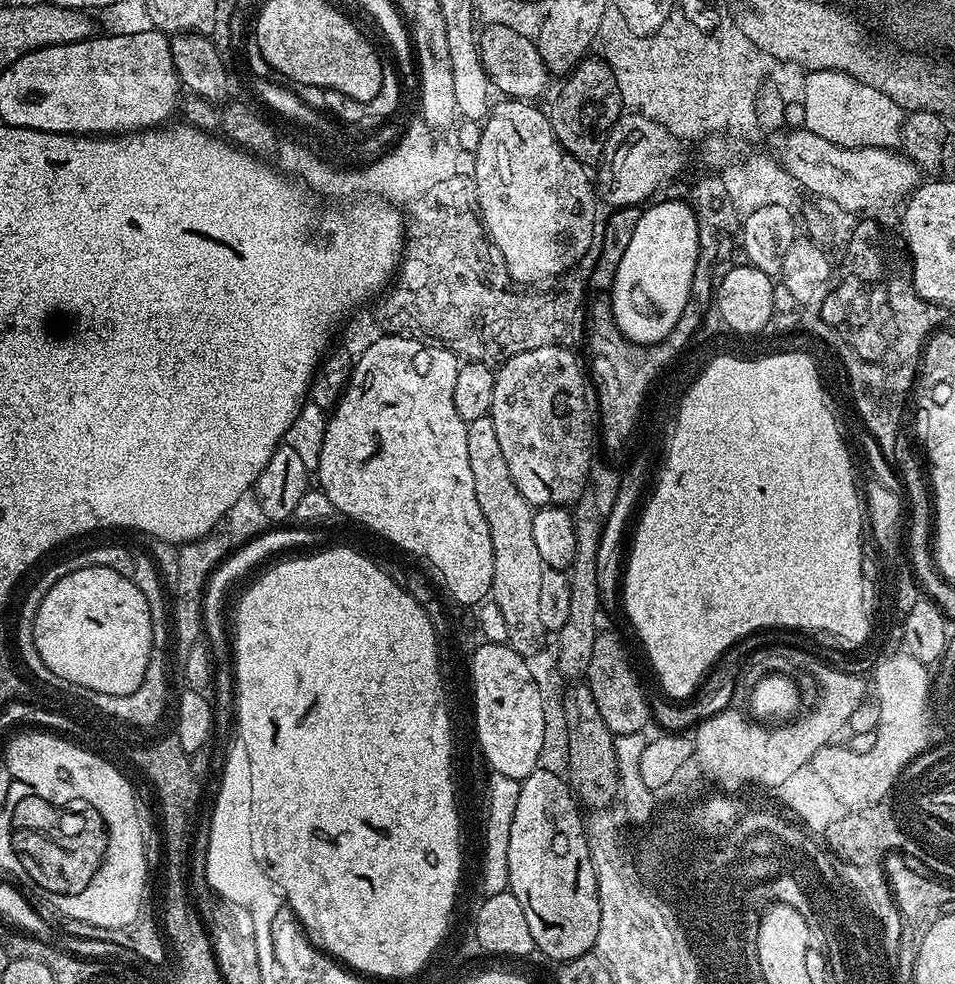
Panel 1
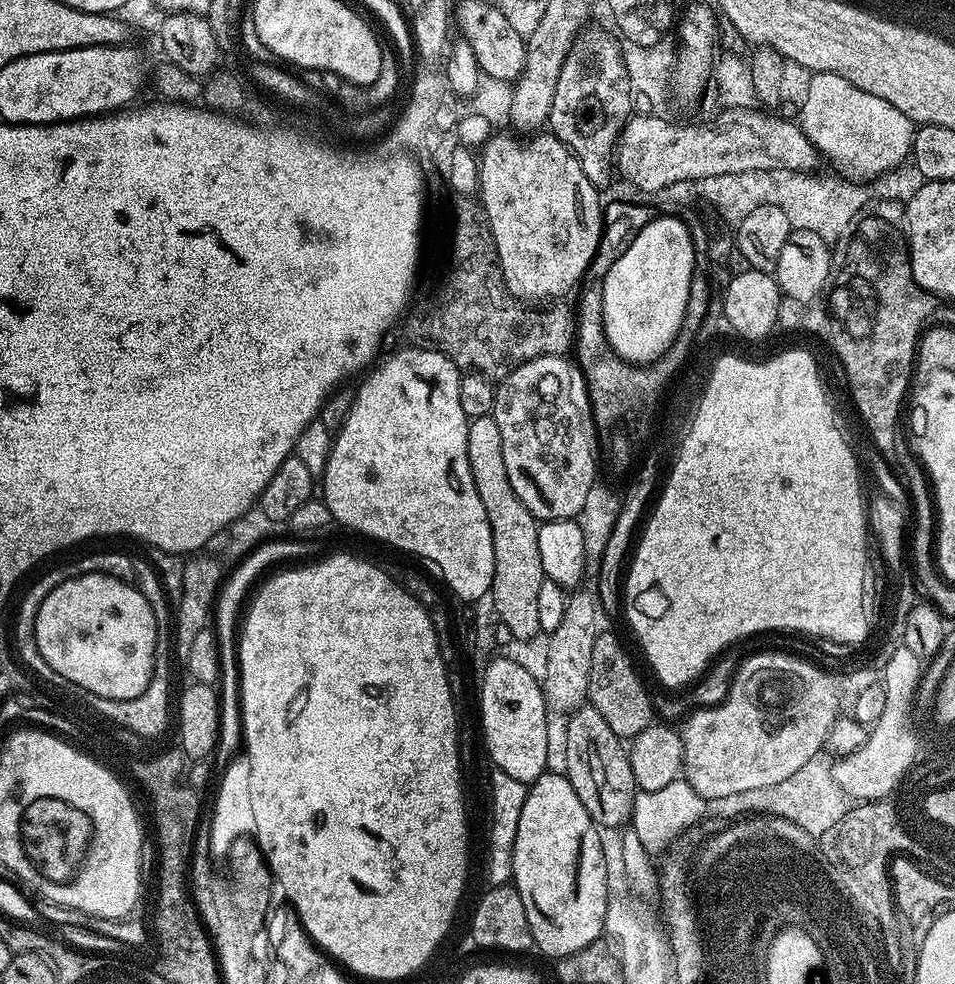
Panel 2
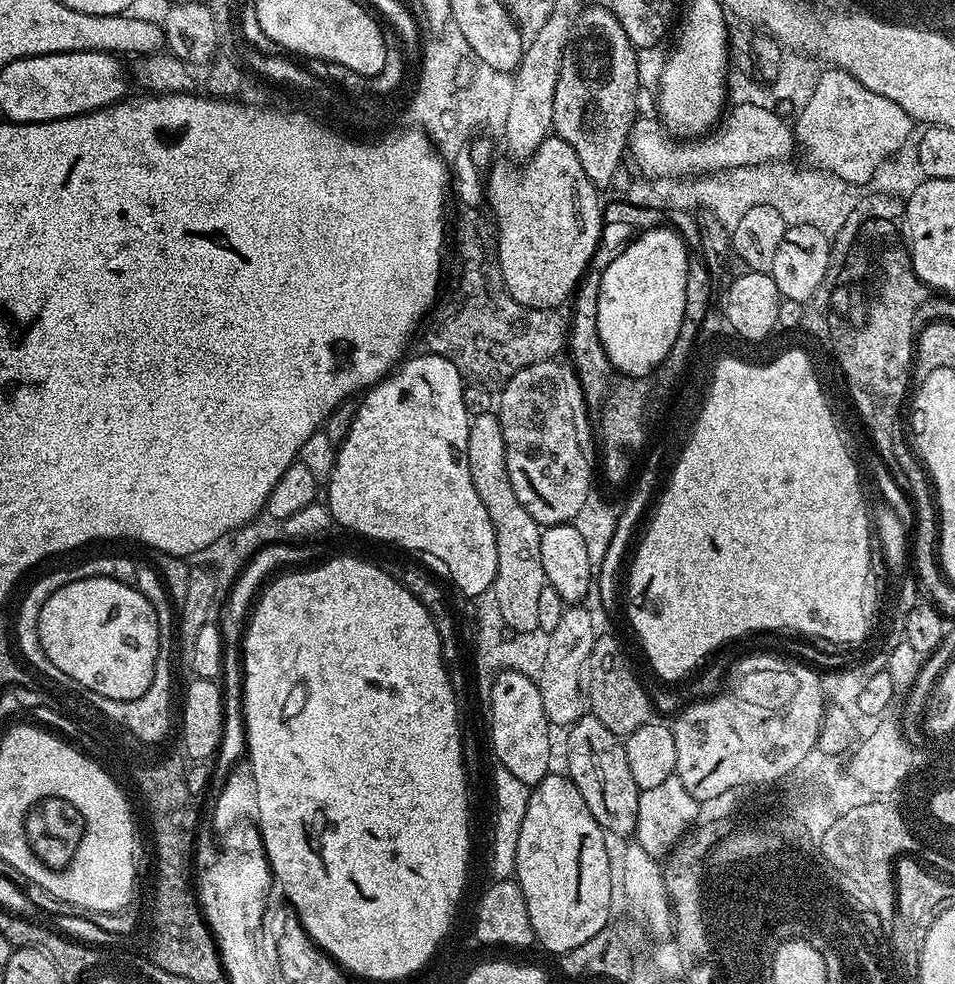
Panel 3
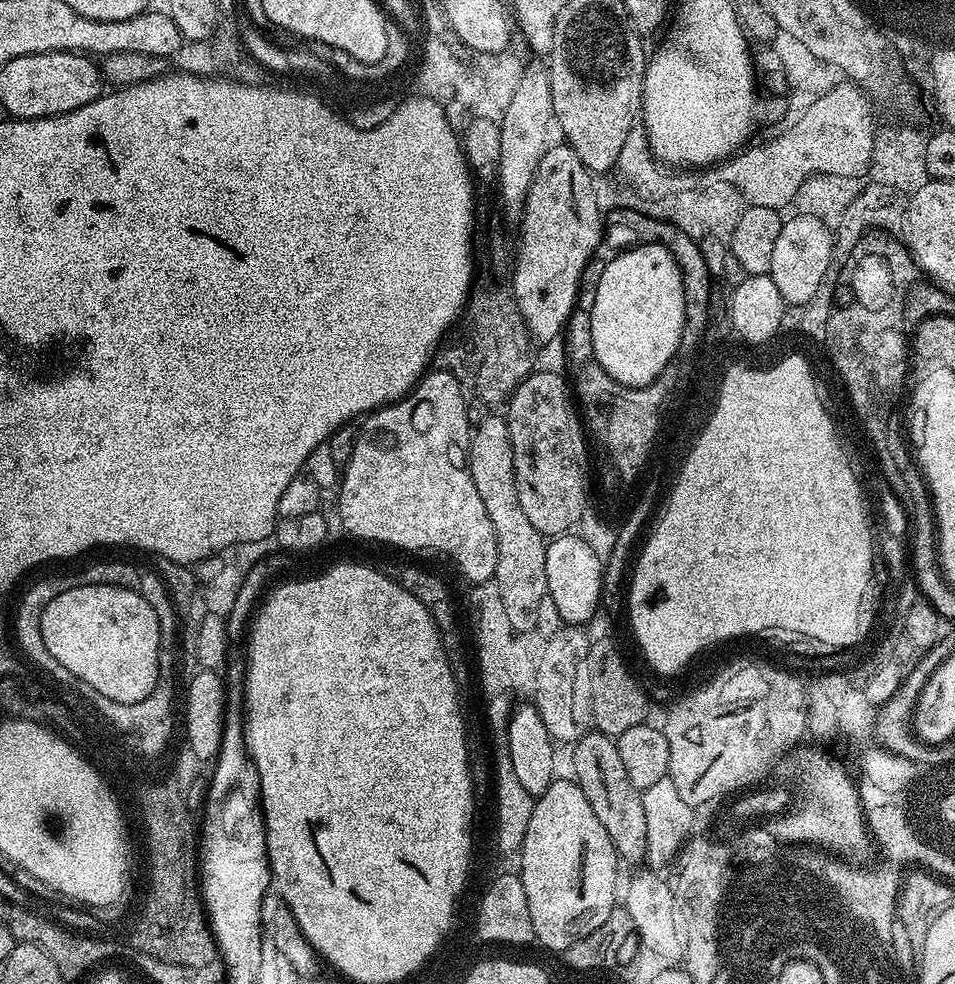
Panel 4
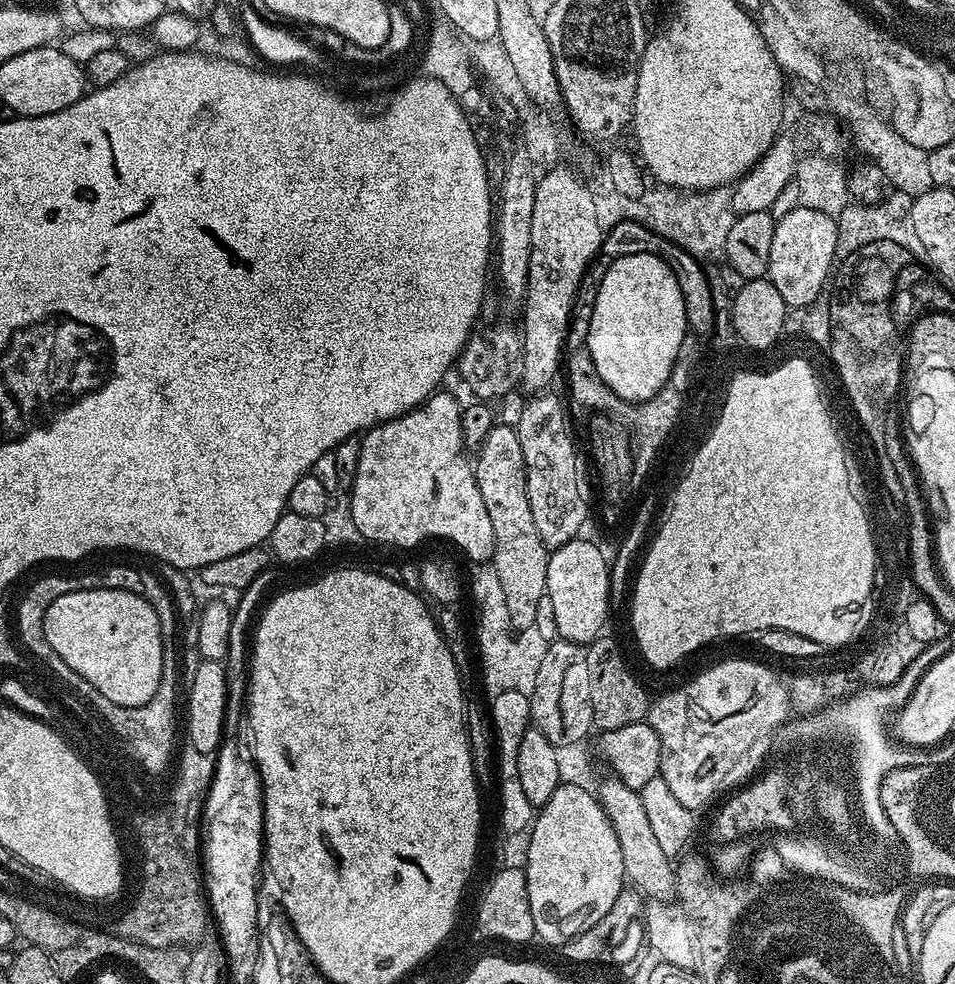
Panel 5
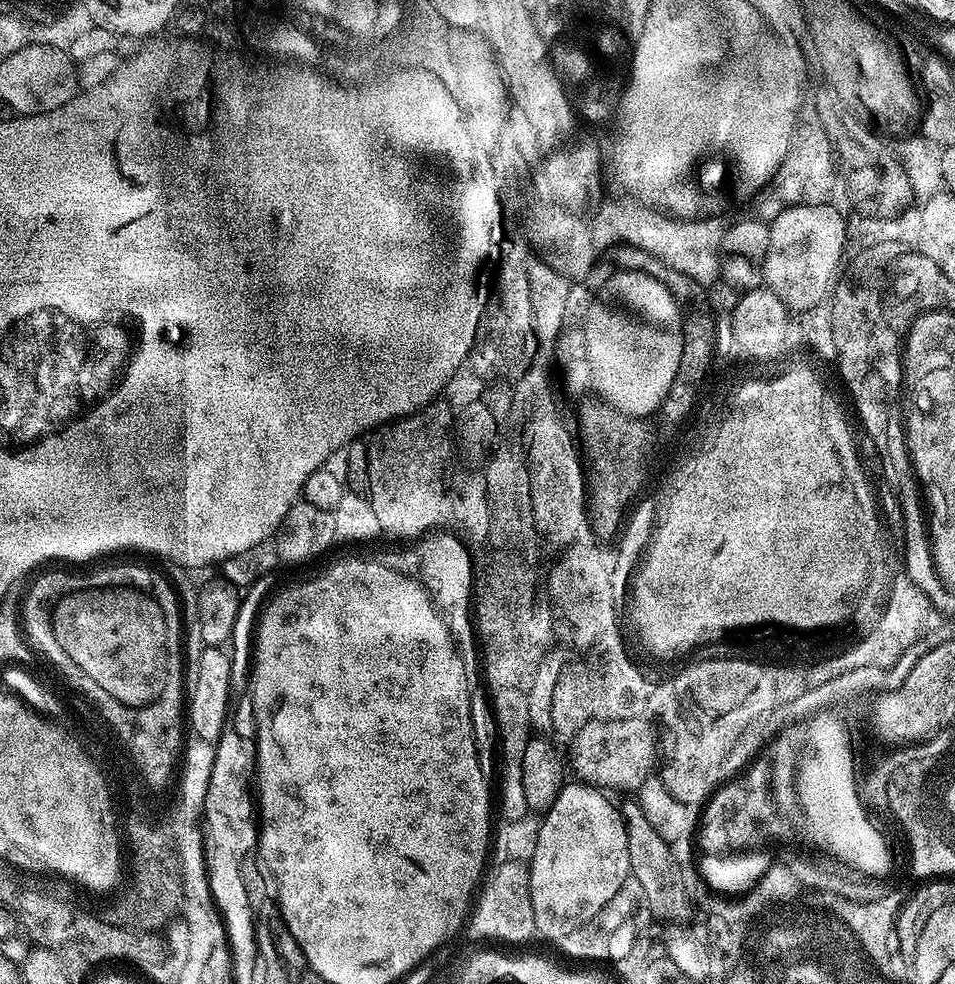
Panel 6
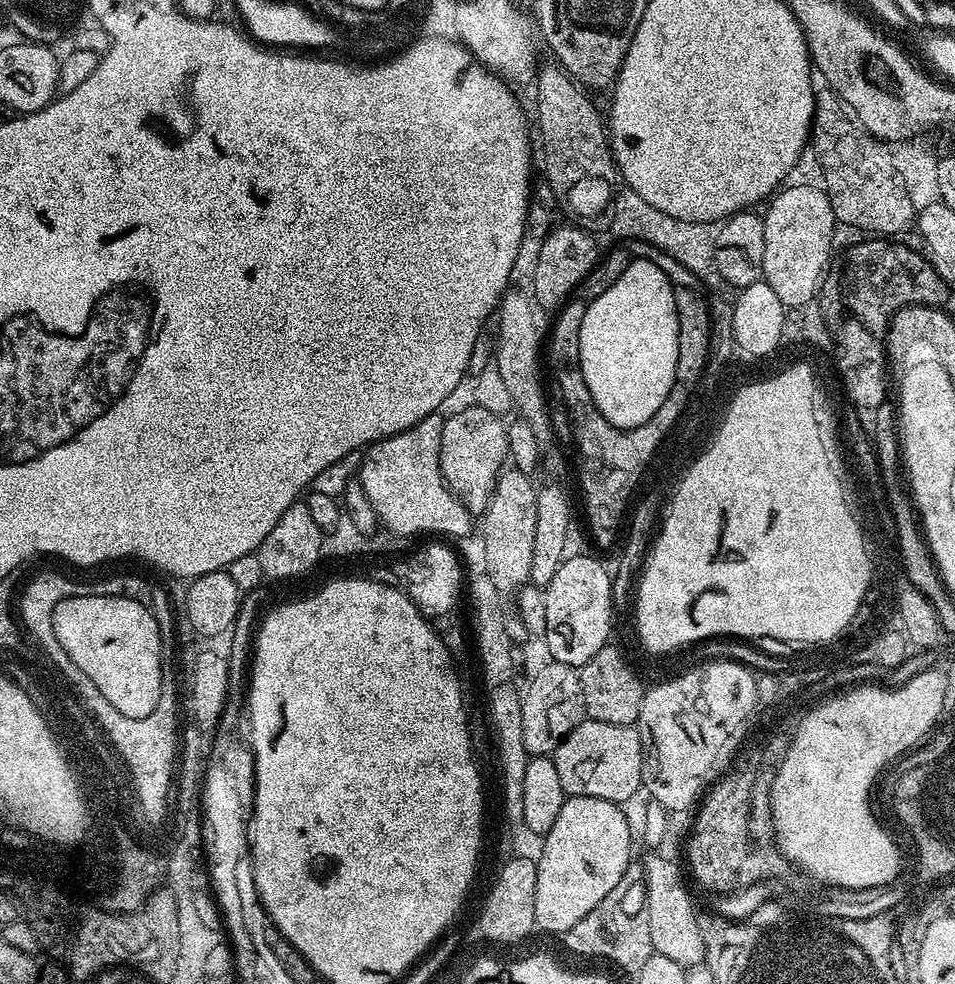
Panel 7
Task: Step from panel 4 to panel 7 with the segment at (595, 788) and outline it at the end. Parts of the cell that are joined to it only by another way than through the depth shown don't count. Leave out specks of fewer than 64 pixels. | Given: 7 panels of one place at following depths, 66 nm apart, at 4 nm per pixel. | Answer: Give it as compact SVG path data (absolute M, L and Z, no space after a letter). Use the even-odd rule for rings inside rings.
M648 856L642 860L643 867L643 881L646 891L646 898L644 901L645 909L644 915L649 922L650 938L654 951L659 956L671 958L674 962L685 968L699 966L705 961L706 950L703 942L699 923L697 922L697 909L692 906L692 898L686 888L686 882L679 870L679 868L670 860L660 856Z

